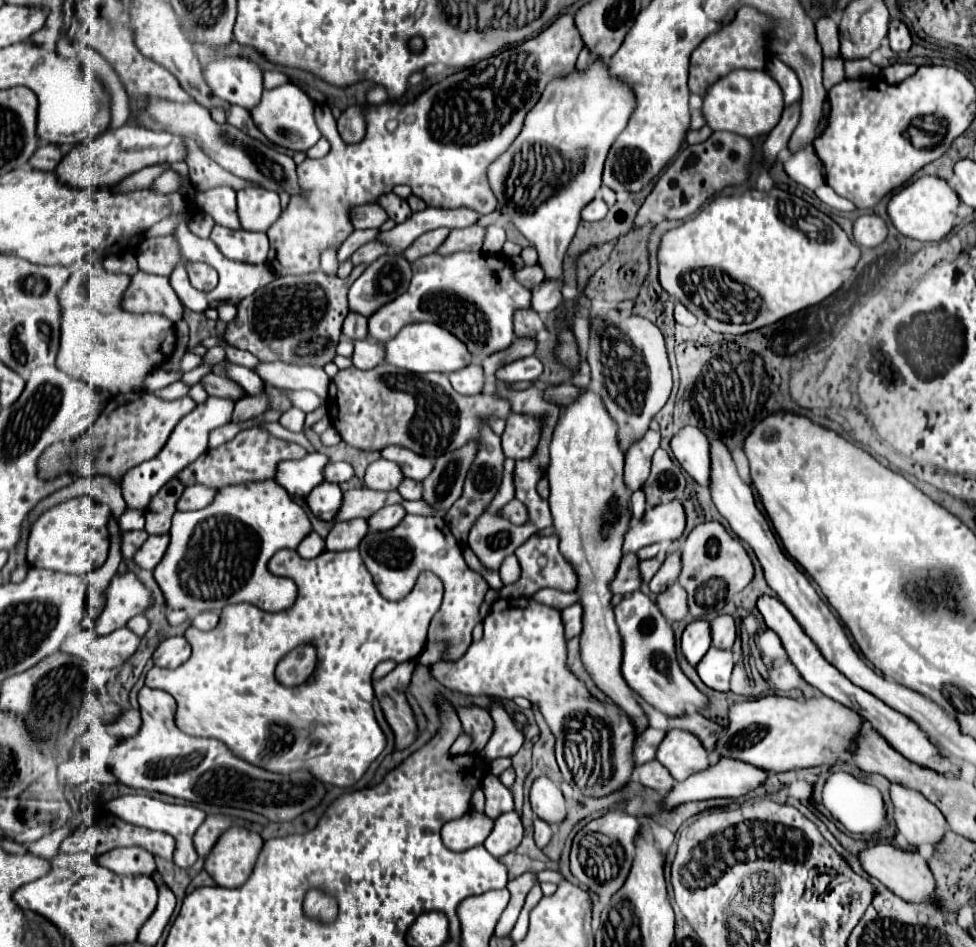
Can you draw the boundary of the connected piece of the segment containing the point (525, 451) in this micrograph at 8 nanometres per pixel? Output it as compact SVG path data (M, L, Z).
M509 414L503 432L503 452L507 458L525 460L533 458L539 444L539 418L529 414Z

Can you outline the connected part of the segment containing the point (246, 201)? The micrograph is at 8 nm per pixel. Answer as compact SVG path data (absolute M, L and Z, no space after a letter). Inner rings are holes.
M247 186L237 192L237 214L243 230L267 232L279 218L279 196L259 186Z

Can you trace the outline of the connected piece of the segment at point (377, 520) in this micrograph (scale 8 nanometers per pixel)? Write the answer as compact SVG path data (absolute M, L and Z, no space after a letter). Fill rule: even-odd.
M399 504L387 506L387 508L379 510L379 512L375 512L375 514L367 520L367 522L369 522L369 530L373 530L373 532L377 532L377 530L391 530L393 526L397 526L397 524L403 520L405 514L407 514L407 512L405 512L403 506L399 506Z

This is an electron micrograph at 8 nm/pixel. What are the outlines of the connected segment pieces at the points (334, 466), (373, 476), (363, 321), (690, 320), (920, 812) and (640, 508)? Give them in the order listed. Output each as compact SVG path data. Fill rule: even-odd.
M329 462L323 468L323 476L325 476L325 482L341 484L341 482L347 482L349 478L353 478L353 468L347 462Z
M385 458L373 462L365 474L365 486L373 490L397 490L399 482L403 482L405 474L395 466L395 462L387 462Z
M347 314L345 324L343 324L343 334L349 336L351 340L361 340L367 338L367 318L361 314Z
M681 302L675 304L675 320L677 320L679 324L687 324L687 326L693 326L693 324L697 322L697 318L695 318Z
M891 784L891 800L895 806L897 830L913 848L923 844L937 846L943 840L947 820L935 804L925 800L925 796L905 786Z
M635 490L631 496L631 510L635 518L643 518L645 514L645 494L641 490Z

